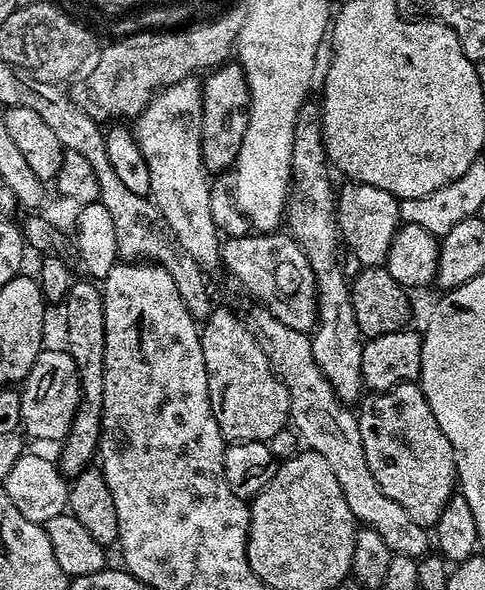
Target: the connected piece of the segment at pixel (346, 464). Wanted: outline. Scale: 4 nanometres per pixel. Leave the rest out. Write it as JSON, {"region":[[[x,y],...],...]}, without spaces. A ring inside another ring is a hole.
{"region":[[[262,308],[257,310],[251,322],[264,344],[271,367],[289,392],[290,425],[299,435],[300,443],[306,449],[317,452],[317,456],[322,456],[329,463],[329,468],[333,468],[333,476],[337,476],[337,484],[341,484],[341,496],[345,496],[345,504],[349,504],[349,512],[353,512],[356,523],[377,532],[377,536],[389,544],[392,554],[416,560],[424,557],[429,550],[428,527],[413,524],[405,508],[393,504],[393,500],[381,492],[377,480],[373,480],[373,472],[369,472],[369,460],[365,460],[365,448],[361,444],[359,419],[335,395],[329,380],[325,380],[321,368],[317,368],[310,337],[287,328]]]}

